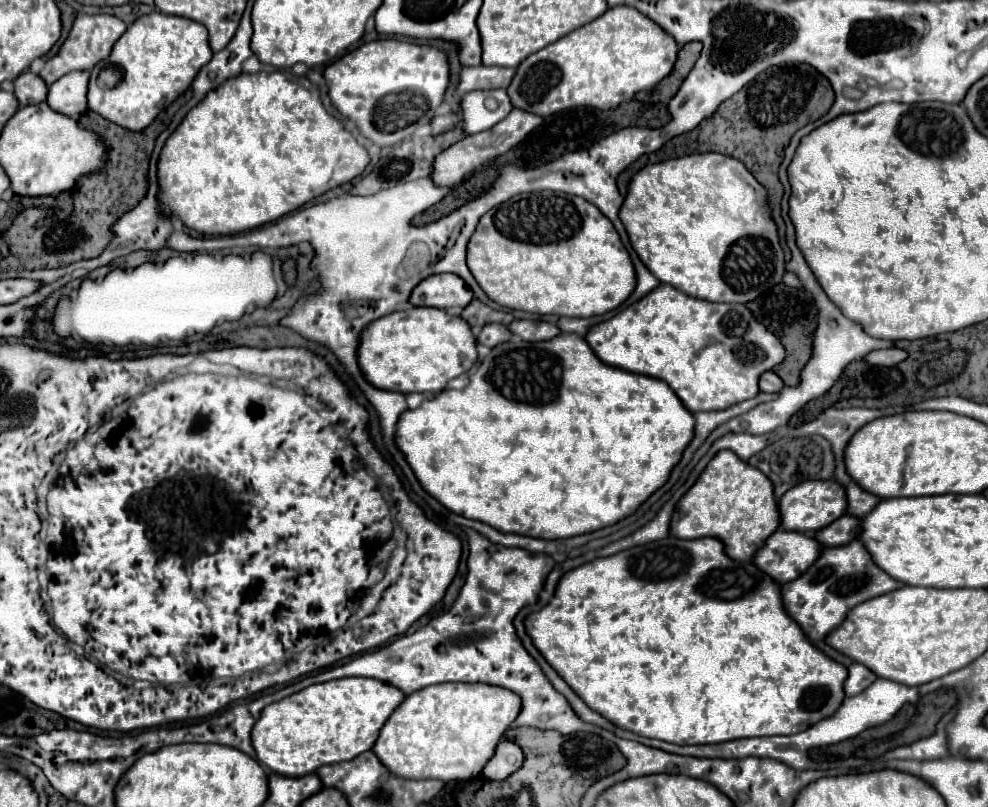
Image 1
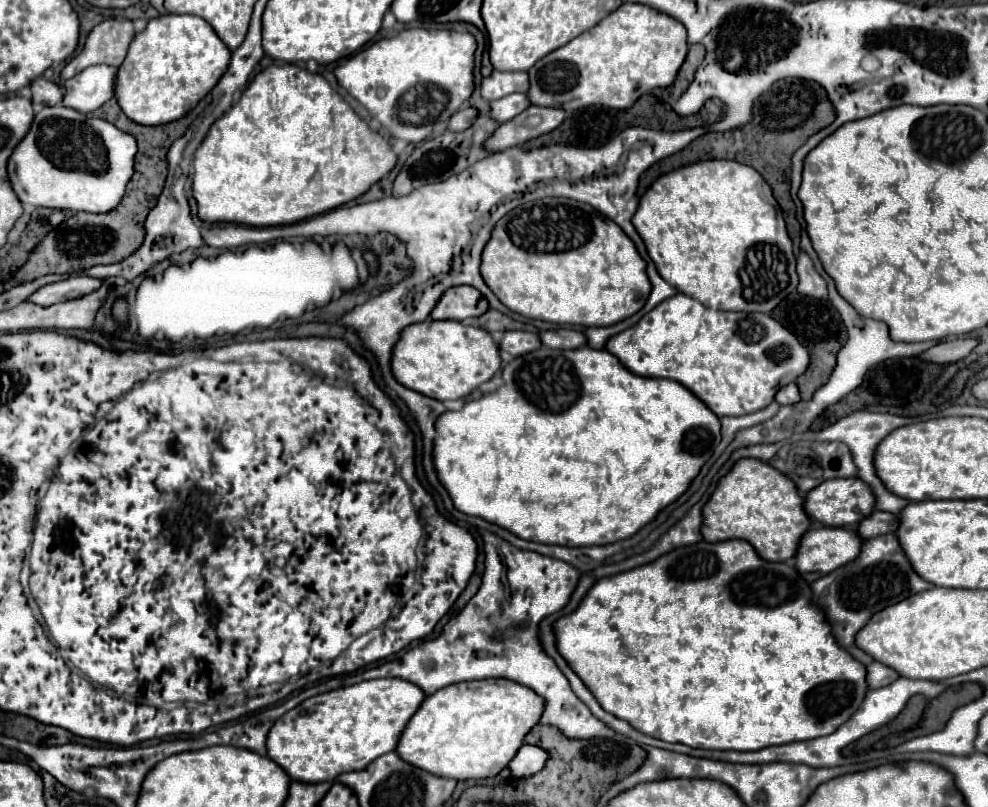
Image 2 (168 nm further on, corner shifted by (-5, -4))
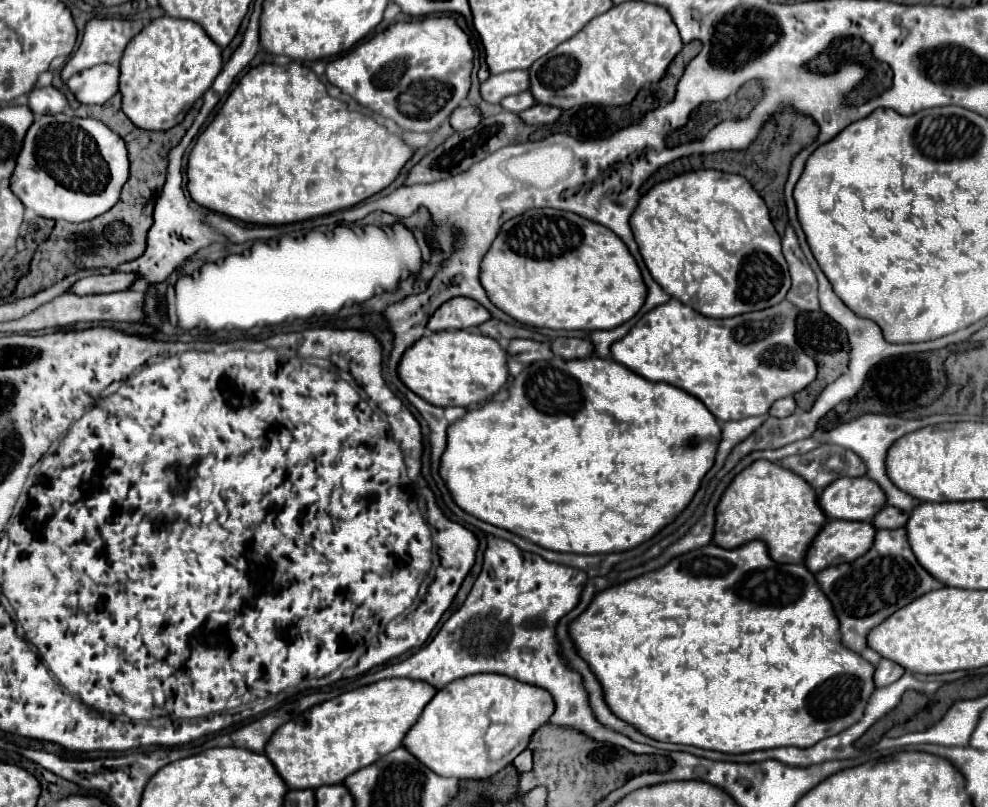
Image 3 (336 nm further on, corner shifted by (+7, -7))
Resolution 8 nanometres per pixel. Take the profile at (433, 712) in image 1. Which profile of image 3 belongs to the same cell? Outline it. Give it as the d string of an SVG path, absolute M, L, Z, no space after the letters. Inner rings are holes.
M479 673L439 689L403 745L431 771L457 779L489 779L527 749L533 733L555 711L551 693L499 673Z

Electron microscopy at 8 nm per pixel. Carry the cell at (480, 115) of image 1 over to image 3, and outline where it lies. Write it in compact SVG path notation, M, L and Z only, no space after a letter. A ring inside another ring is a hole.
M523 91L523 93L517 93L517 95L509 95L509 97L505 97L505 99L501 101L503 109L513 111L513 113L521 113L521 111L533 107L535 103L537 103L537 101L535 101L535 97L531 95L531 91Z

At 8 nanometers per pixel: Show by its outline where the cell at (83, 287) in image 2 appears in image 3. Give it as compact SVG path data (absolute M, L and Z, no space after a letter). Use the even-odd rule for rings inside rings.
M109 273L109 275L91 275L77 281L71 291L77 295L89 293L111 293L111 291L125 291L139 279L137 273Z

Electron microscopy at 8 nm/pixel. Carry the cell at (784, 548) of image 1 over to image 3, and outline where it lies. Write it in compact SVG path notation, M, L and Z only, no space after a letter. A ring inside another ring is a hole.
M829 521L811 543L805 565L817 573L823 567L855 561L871 549L875 533L871 521Z

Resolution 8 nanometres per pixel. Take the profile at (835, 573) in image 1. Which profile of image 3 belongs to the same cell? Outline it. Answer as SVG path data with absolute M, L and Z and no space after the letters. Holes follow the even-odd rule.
M905 527L877 531L873 547L863 557L851 563L839 563L819 571L817 581L823 593L833 603L835 615L841 621L843 645L857 653L861 653L867 647L867 633L873 627L883 623L897 609L905 607L917 597L945 587L941 581L931 577L929 571L925 571L915 559L907 543Z

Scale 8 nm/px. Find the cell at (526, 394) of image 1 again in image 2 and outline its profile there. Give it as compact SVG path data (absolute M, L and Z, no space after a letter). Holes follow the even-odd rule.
M547 346L537 348L535 352L517 356L501 368L503 384L495 392L487 392L475 400L467 400L461 410L445 412L435 422L435 440L433 440L433 464L437 470L439 482L449 492L453 506L469 516L479 516L491 524L497 524L519 538L543 544L559 546L595 546L609 544L633 536L639 528L651 522L661 508L675 502L699 474L701 466L713 454L713 448L719 444L719 418L711 416L699 398L689 392L685 386L673 380L663 378L641 378L629 372L619 364L619 360L607 350L595 350L589 346L573 350L551 350Z

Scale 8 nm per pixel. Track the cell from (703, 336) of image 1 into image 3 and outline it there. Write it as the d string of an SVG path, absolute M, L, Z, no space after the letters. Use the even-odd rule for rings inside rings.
M671 299L643 315L621 341L613 343L611 355L615 361L649 381L665 381L701 399L721 423L765 415L777 399L803 391L817 377L815 361L805 355L795 339L795 317L799 317L799 313L801 311L791 301L783 299L775 307L763 311L743 313L729 319L711 319L693 311L689 305Z

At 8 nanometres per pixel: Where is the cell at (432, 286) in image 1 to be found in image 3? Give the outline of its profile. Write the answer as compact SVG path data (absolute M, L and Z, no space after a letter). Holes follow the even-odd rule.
M455 297L443 303L429 321L431 331L449 331L449 329L469 329L477 327L491 319L491 313L477 301L467 297Z

